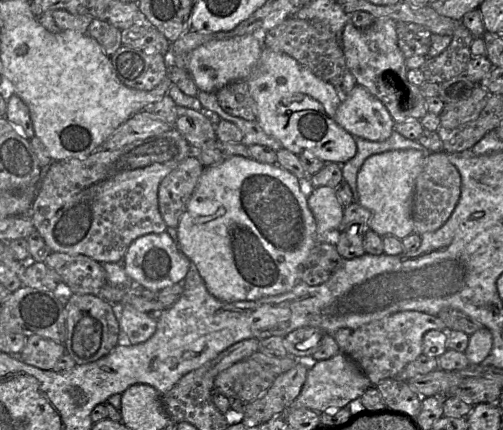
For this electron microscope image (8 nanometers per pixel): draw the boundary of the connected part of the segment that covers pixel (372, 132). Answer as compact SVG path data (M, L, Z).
M356 85L346 96L336 111L336 122L353 136L372 141L387 140L395 128L395 122L383 103L375 98L366 88Z

